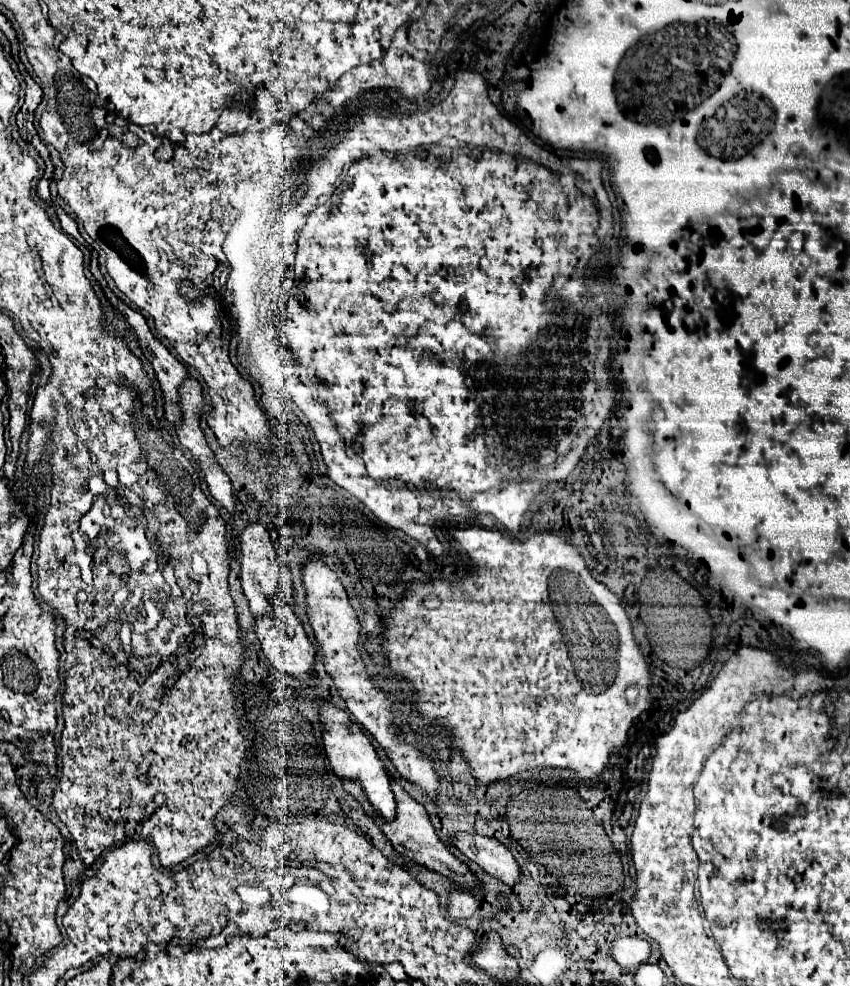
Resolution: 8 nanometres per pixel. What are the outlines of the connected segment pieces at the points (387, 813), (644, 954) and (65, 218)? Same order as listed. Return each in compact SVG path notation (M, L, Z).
M330 703L322 705L320 721L324 725L324 749L330 759L332 771L340 779L360 783L368 803L374 807L374 817L378 821L388 821L388 823L394 821L396 819L396 799L394 799L394 791L390 787L390 775L384 767L384 761L378 759L378 753L374 751L368 735L362 731L362 727L358 723L354 723L350 719L350 715L346 711L340 711L340 709L332 707Z
M616 937L610 949L610 955L626 969L638 969L650 957L650 943L636 937Z
M57 209L56 215L60 221L62 230L65 233L71 235L81 244L85 245L88 249L92 249L90 245L86 243L86 241L83 239L81 234L79 233L76 222L63 209Z

